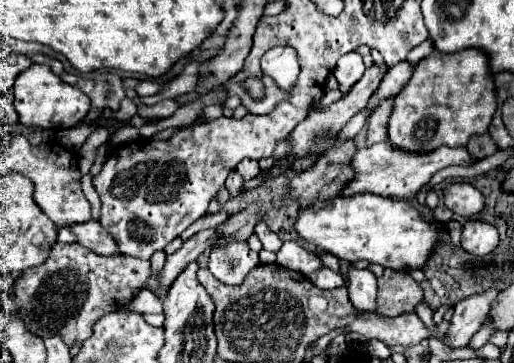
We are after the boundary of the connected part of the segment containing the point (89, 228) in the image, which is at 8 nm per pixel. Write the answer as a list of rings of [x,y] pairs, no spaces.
[[[96,220],[76,224],[70,230],[78,236],[78,242],[82,246],[90,248],[92,252],[98,252],[100,256],[116,256],[116,254],[120,254],[118,246],[114,244],[114,238]]]

